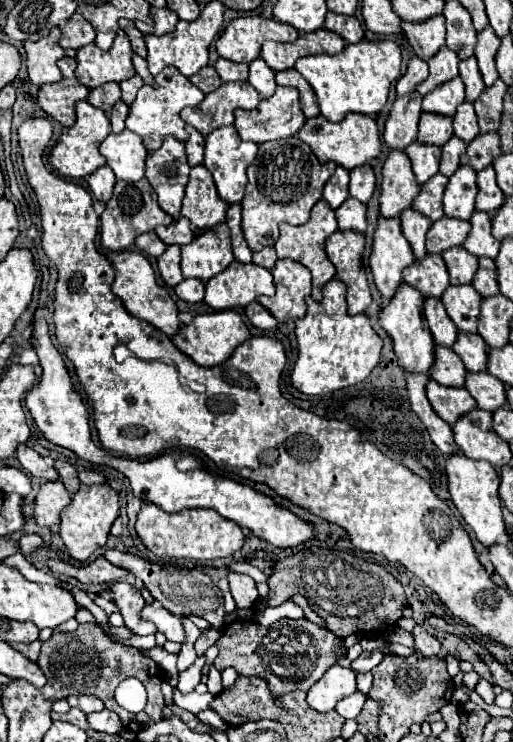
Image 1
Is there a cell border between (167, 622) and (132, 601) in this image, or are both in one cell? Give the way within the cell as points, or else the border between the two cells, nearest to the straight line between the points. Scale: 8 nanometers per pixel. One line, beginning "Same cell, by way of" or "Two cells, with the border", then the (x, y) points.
Two cells, with the border (147, 605), (142, 610), (141, 615), (145, 617), (146, 620), (149, 620), (153, 625), (155, 625), (155, 627), (158, 627), (159, 631)

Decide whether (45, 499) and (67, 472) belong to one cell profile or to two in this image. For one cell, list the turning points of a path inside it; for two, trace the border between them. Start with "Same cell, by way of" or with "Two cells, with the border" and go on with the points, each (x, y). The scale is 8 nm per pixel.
Two cells, with the border (59, 479), (63, 482), (63, 487), (66, 487), (66, 490), (71, 495)

